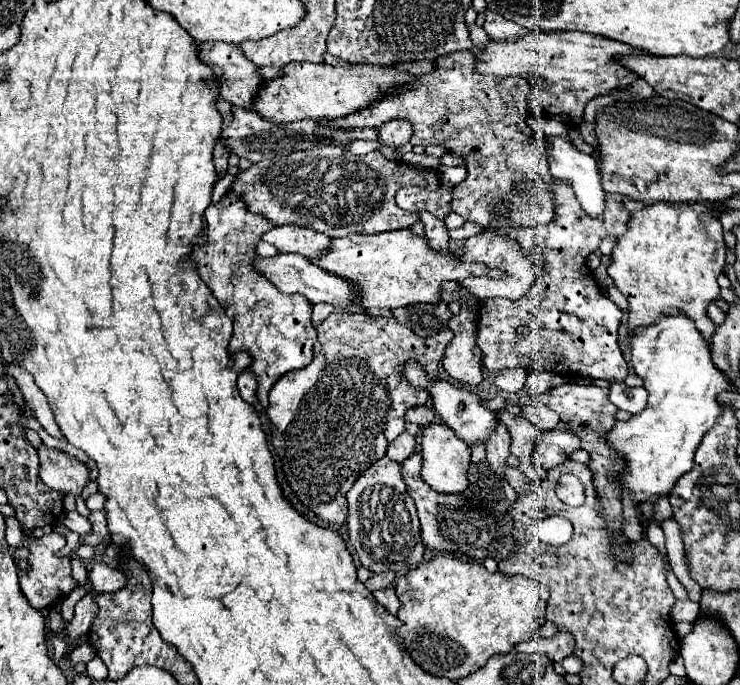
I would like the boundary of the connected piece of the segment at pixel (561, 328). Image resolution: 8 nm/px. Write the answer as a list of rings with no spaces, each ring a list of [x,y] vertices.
[[[553,178],[549,192],[555,204],[551,222],[535,228],[489,224],[499,236],[517,242],[525,256],[541,268],[541,276],[537,276],[521,300],[487,298],[477,304],[477,346],[483,352],[483,364],[493,374],[503,368],[523,366],[528,372],[569,372],[621,382],[629,374],[617,344],[617,328],[623,312],[593,280],[587,268],[587,256],[599,248],[605,236],[621,236],[627,230],[631,212],[623,208],[625,196],[605,194],[605,212],[593,218],[581,208],[573,188],[565,180]]]

